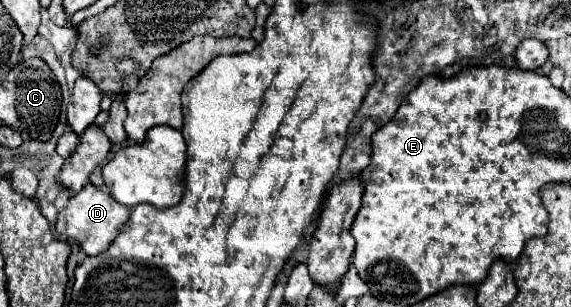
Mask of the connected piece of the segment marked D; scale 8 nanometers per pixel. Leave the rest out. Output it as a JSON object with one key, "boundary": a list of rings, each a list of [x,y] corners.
{"boundary":[[[89,183],[71,197],[71,201],[67,203],[65,209],[59,211],[55,229],[59,235],[75,239],[87,255],[99,255],[107,249],[107,245],[111,245],[115,241],[121,227],[127,223],[129,213],[131,211],[127,207],[123,207],[121,203],[117,203],[105,189],[99,189]]]}

